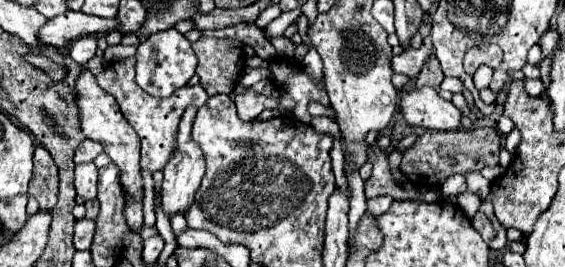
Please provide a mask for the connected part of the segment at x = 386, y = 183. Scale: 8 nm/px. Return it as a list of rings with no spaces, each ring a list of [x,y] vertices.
[[[375,149],[377,153],[377,161],[373,165],[373,175],[365,181],[365,197],[377,197],[377,195],[391,195],[393,199],[407,199],[425,201],[431,203],[439,200],[438,194],[434,191],[420,193],[414,189],[403,189],[399,185],[393,183],[391,173],[389,173],[389,159],[387,153],[381,149]]]

